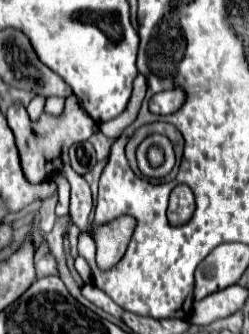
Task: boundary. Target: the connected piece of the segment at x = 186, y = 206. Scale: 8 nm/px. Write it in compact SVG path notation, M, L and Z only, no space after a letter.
M178 184L170 194L170 206L168 206L168 220L170 224L186 224L186 220L194 214L194 194L188 186Z

